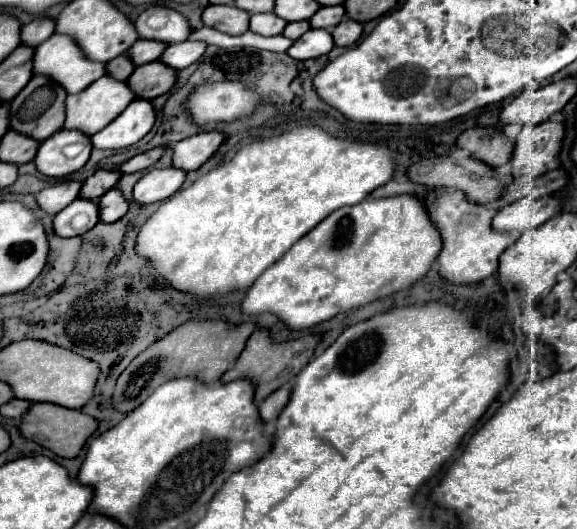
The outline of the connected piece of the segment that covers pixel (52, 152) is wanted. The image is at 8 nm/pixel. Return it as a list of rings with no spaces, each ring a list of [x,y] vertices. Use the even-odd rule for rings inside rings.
[[[55,132],[53,136],[49,136],[49,140],[45,140],[43,144],[39,144],[37,148],[37,156],[33,158],[37,170],[49,178],[63,178],[69,176],[73,172],[77,172],[79,168],[85,166],[85,162],[89,160],[91,154],[91,140],[89,136],[81,134],[81,132]],[[69,144],[81,144],[83,150],[75,156],[75,158],[67,158],[65,156],[65,146]]]

